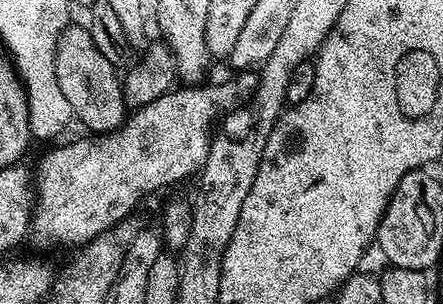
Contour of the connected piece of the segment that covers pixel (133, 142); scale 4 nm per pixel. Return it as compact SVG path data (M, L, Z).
M241 70L236 77L237 79L228 79L225 83L216 83L213 87L177 86L153 103L135 108L125 118L119 131L96 133L88 137L92 139L76 139L73 143L66 143L50 152L41 161L40 168L34 171L35 199L30 220L31 238L36 238L40 243L57 243L60 247L75 248L86 244L129 218L135 212L132 210L147 195L152 195L171 183L180 183L191 175L192 178L199 176L200 170L206 165L214 120L221 113L231 111L241 101L251 99L256 92L258 75L255 70Z

